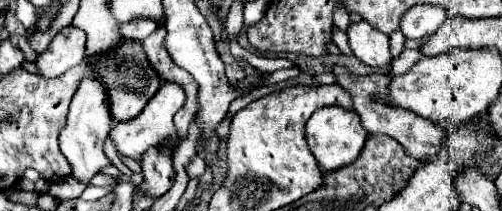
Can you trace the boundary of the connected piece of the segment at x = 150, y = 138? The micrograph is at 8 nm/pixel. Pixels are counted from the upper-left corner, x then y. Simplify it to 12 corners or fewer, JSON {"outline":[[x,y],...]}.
{"outline":[[165,82],[145,110],[111,130],[119,154],[177,142],[185,92]]}

